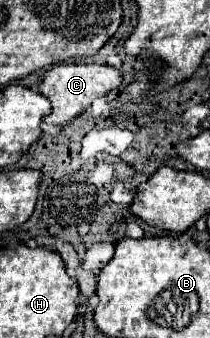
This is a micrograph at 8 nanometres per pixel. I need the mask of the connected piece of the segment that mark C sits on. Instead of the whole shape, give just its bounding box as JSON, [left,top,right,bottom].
[39,63,121,125]

